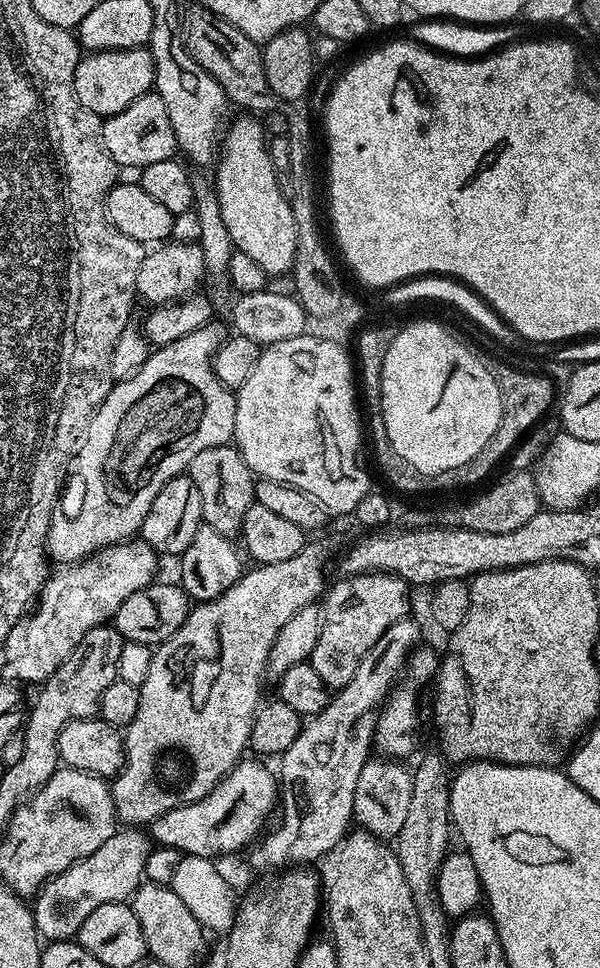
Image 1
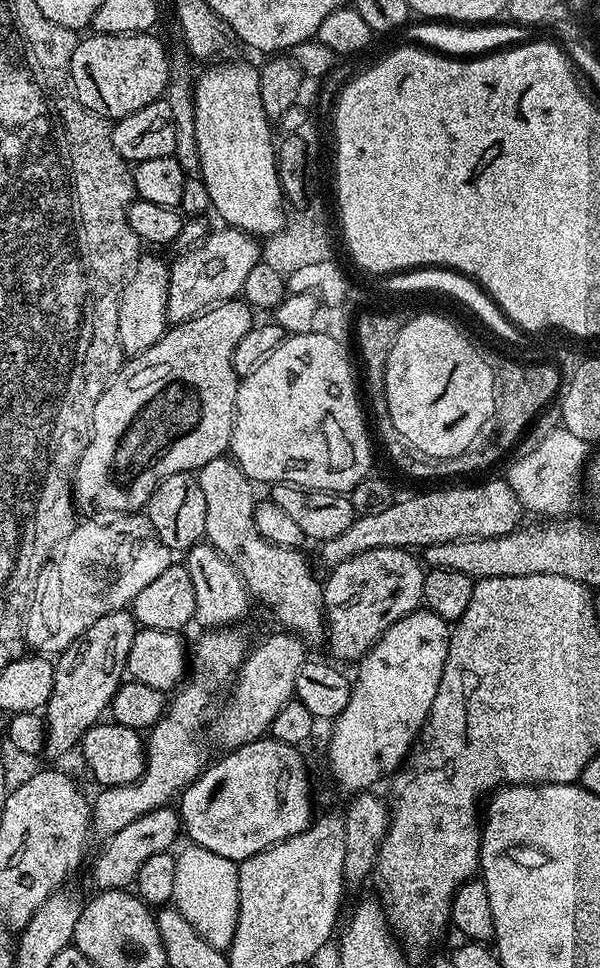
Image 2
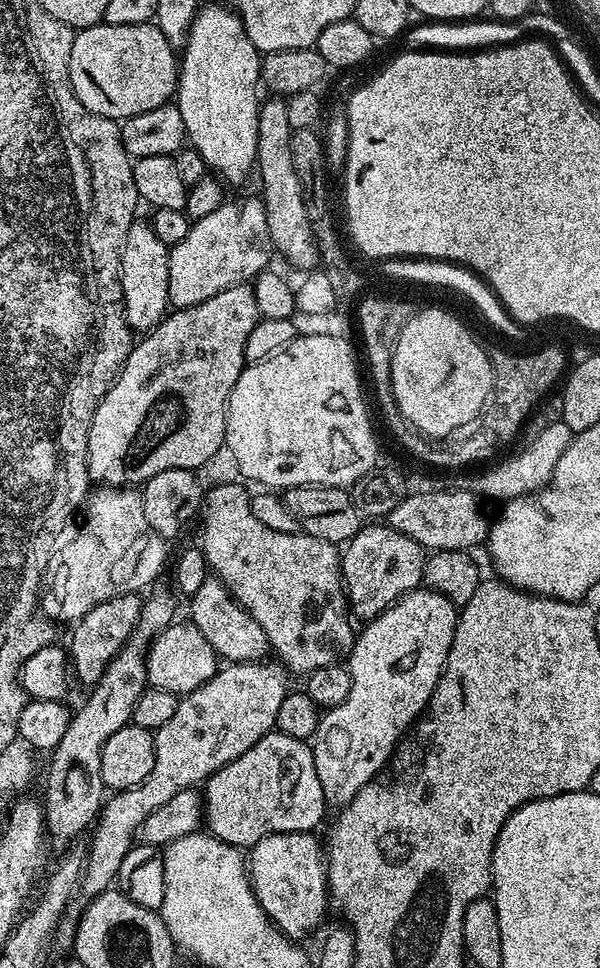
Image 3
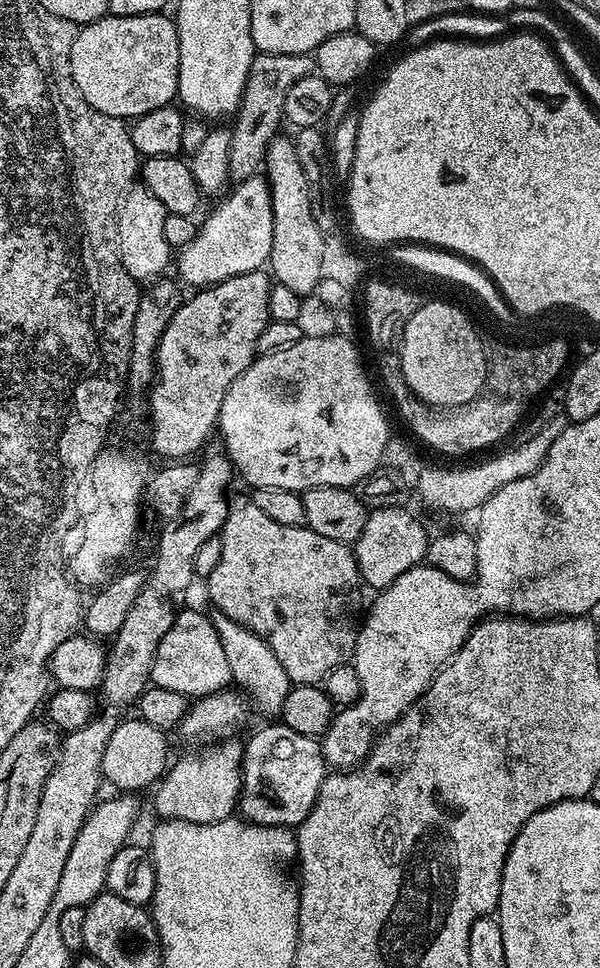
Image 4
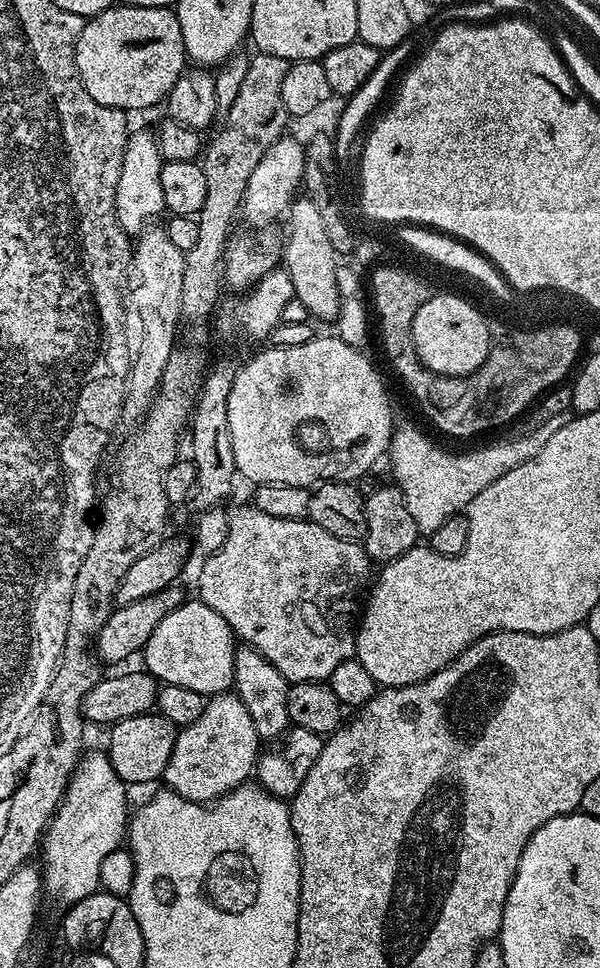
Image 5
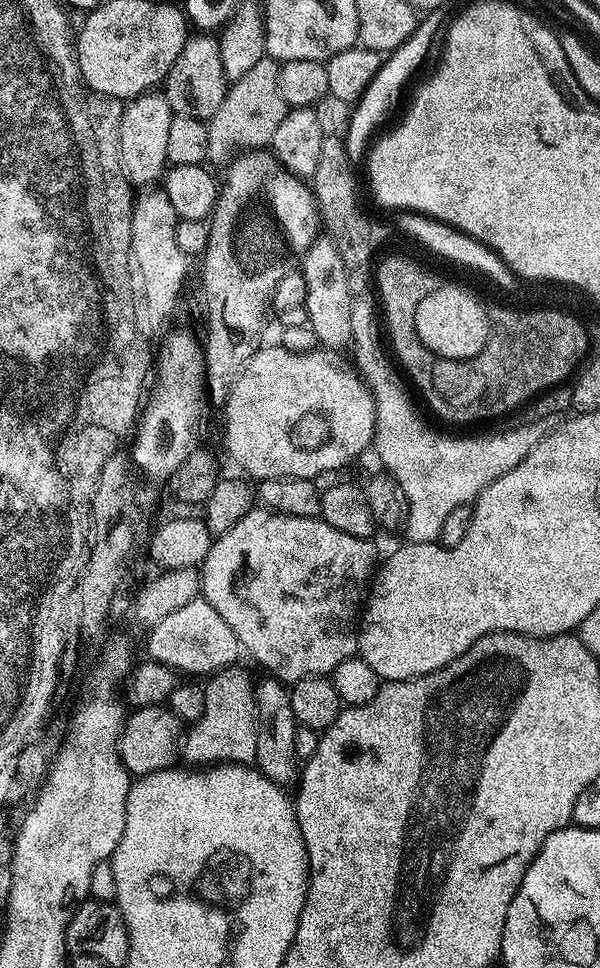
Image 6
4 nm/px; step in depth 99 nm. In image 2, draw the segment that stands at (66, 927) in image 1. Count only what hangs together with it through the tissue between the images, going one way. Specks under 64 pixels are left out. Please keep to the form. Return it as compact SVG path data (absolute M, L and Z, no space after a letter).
M172 806L156 808L150 814L146 814L142 818L138 818L134 822L130 822L130 826L126 826L126 830L118 830L118 834L114 834L103 845L104 848L100 852L100 857L92 864L92 880L100 890L109 888L127 889L137 879L141 866L148 858L154 855L162 855L167 853L175 842L176 835L179 837L182 832L182 825L177 809Z

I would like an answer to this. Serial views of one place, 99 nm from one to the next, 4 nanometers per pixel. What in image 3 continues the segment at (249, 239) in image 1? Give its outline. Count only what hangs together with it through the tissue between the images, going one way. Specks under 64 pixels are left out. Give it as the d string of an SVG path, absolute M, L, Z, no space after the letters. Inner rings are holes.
M205 3L197 11L190 26L188 41L184 43L182 57L178 62L178 83L174 103L182 114L184 135L187 143L201 155L207 167L225 185L240 184L248 175L253 175L257 167L256 147L258 146L258 114L262 96L256 93L261 87L260 66L262 54L250 42L240 15L235 10L220 4ZM240 116L248 116L248 128L240 121Z

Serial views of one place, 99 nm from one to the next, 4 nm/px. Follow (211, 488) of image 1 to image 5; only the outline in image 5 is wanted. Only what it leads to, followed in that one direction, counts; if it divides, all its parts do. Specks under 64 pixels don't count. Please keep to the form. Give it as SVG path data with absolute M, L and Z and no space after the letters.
M255 506L247 507L229 515L230 534L226 534L222 550L203 561L199 599L210 606L210 610L222 614L232 627L232 635L247 647L258 650L258 654L262 654L262 658L266 658L266 662L270 662L270 666L292 684L327 681L336 667L353 659L356 654L358 613L373 575L373 565L364 545L355 540L334 538L334 534L322 530L322 526L307 518L270 518L270 514L262 514L262 510Z

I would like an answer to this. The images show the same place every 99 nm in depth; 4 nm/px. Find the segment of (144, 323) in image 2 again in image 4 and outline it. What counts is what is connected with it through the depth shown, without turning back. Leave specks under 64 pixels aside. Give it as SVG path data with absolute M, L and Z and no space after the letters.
M133 186L124 195L124 202L116 215L116 249L126 274L130 274L132 280L152 282L163 277L167 268L169 271L174 249L164 237L168 213L166 206L162 206L148 188Z

